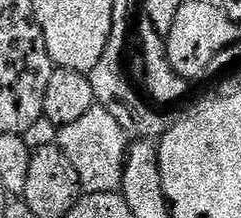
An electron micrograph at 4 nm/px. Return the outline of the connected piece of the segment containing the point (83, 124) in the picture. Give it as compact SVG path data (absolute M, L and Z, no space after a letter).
M100 106L90 108L77 122L58 131L55 144L77 171L78 185L86 193L117 192L120 189L127 155L127 133L111 114L107 114L107 110Z

